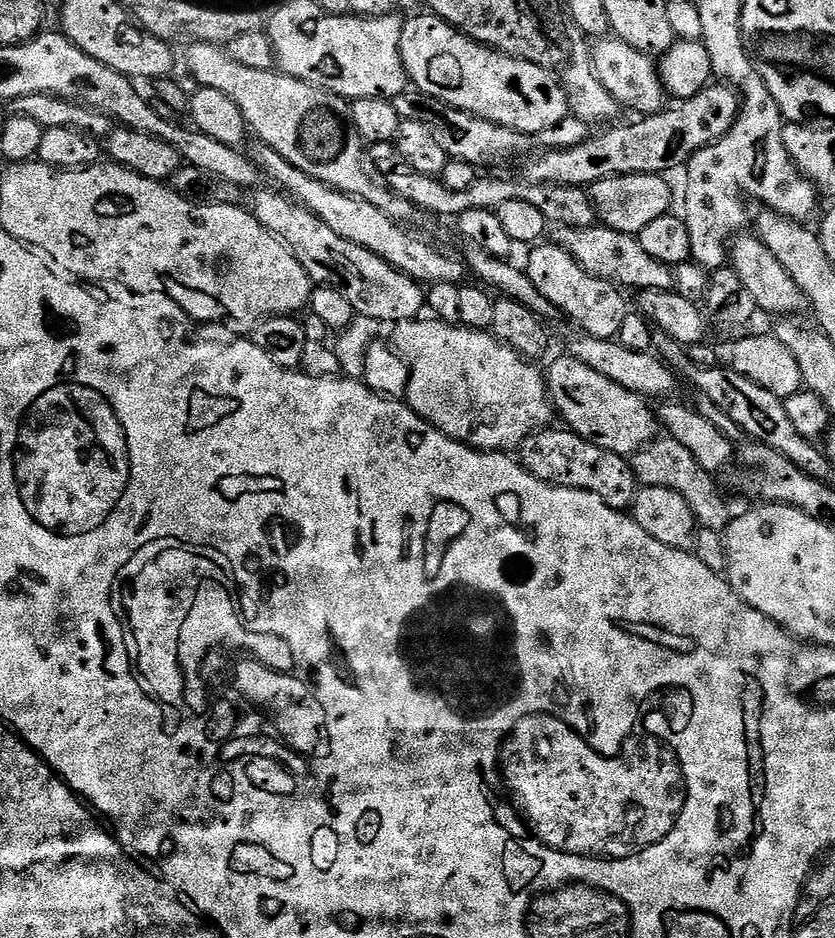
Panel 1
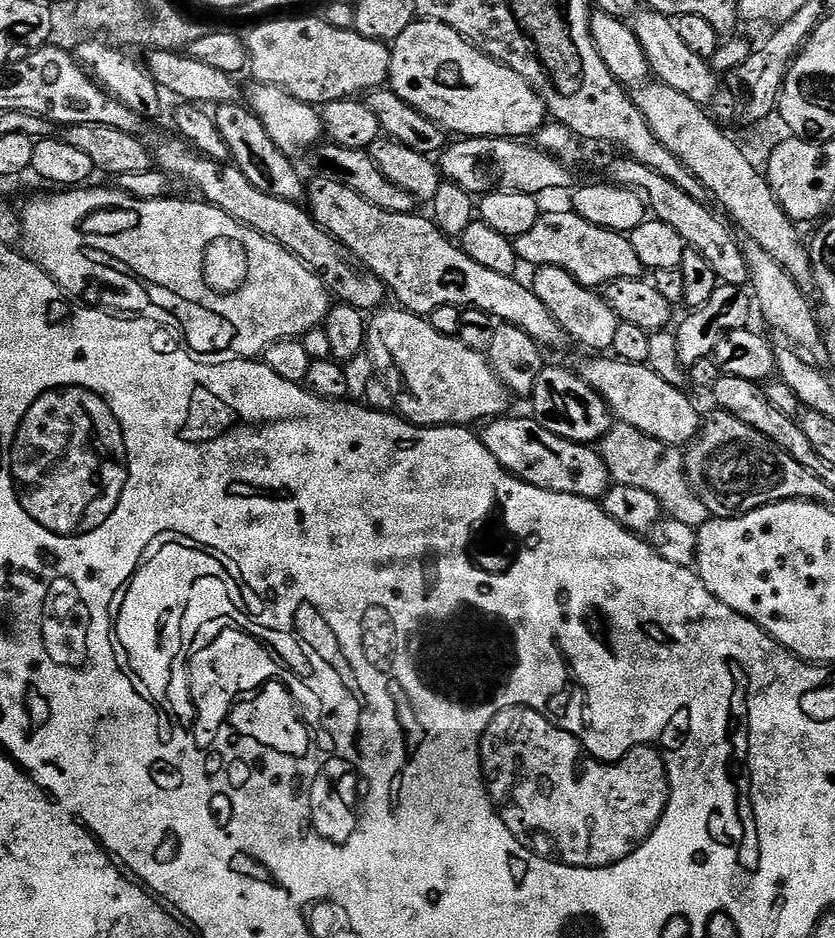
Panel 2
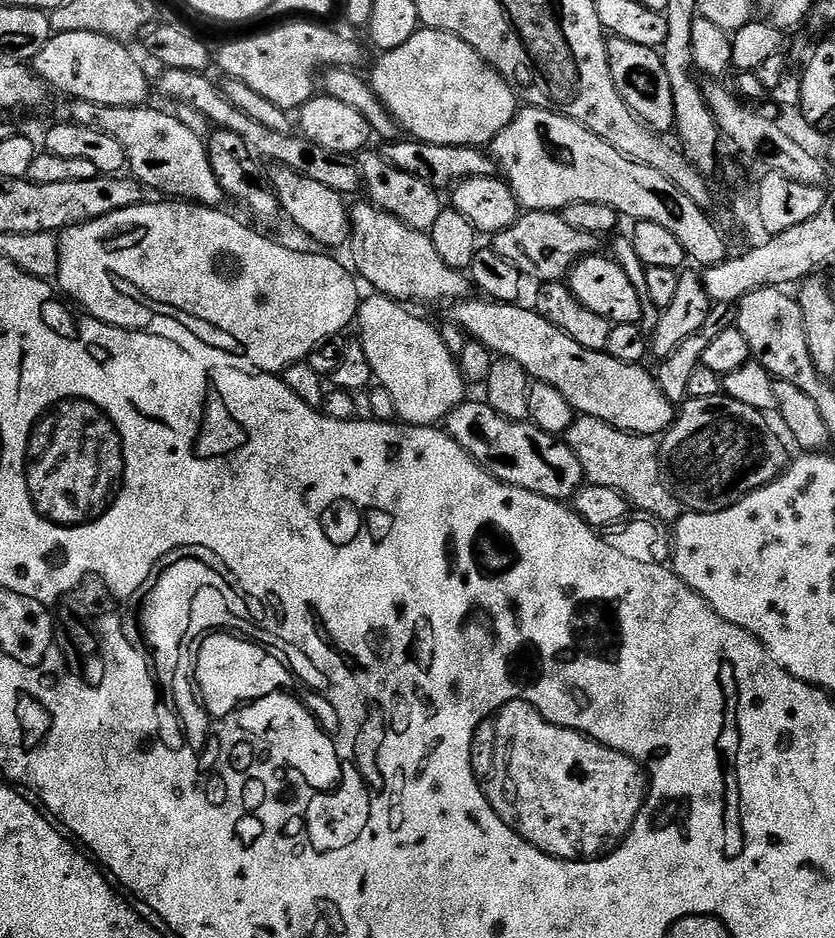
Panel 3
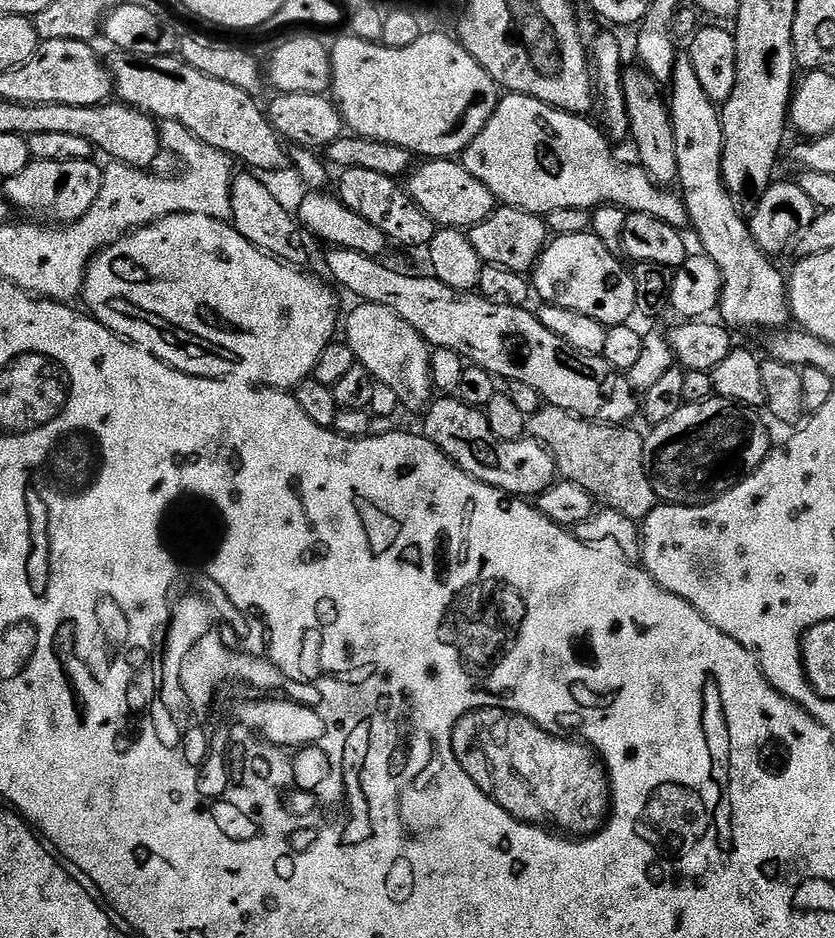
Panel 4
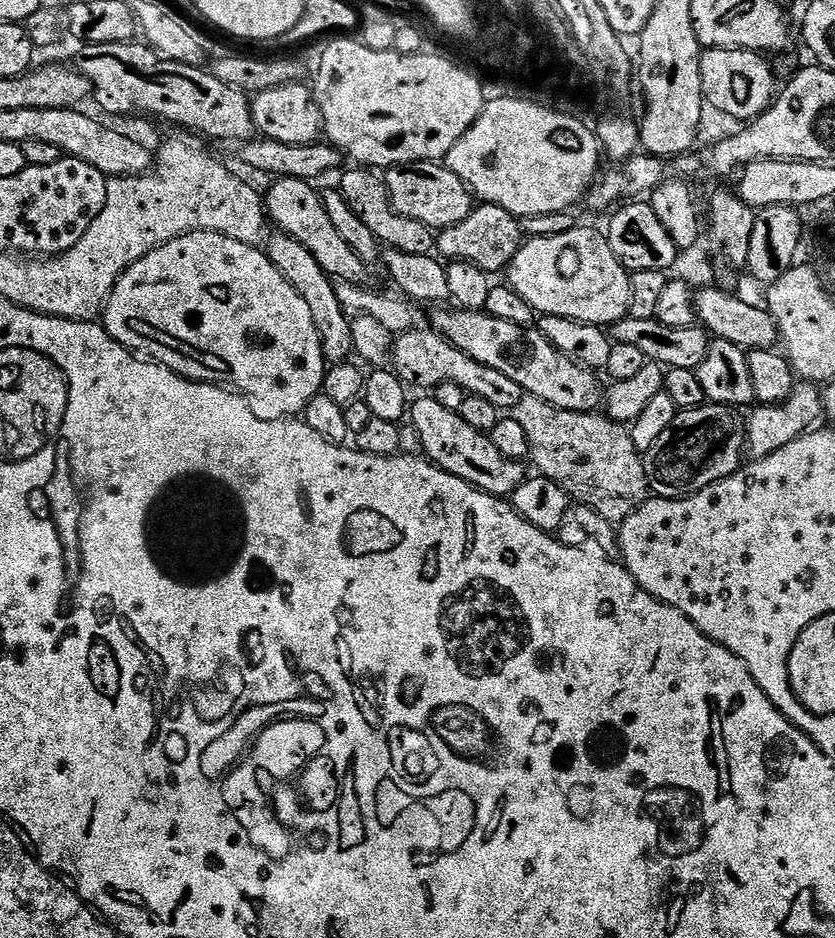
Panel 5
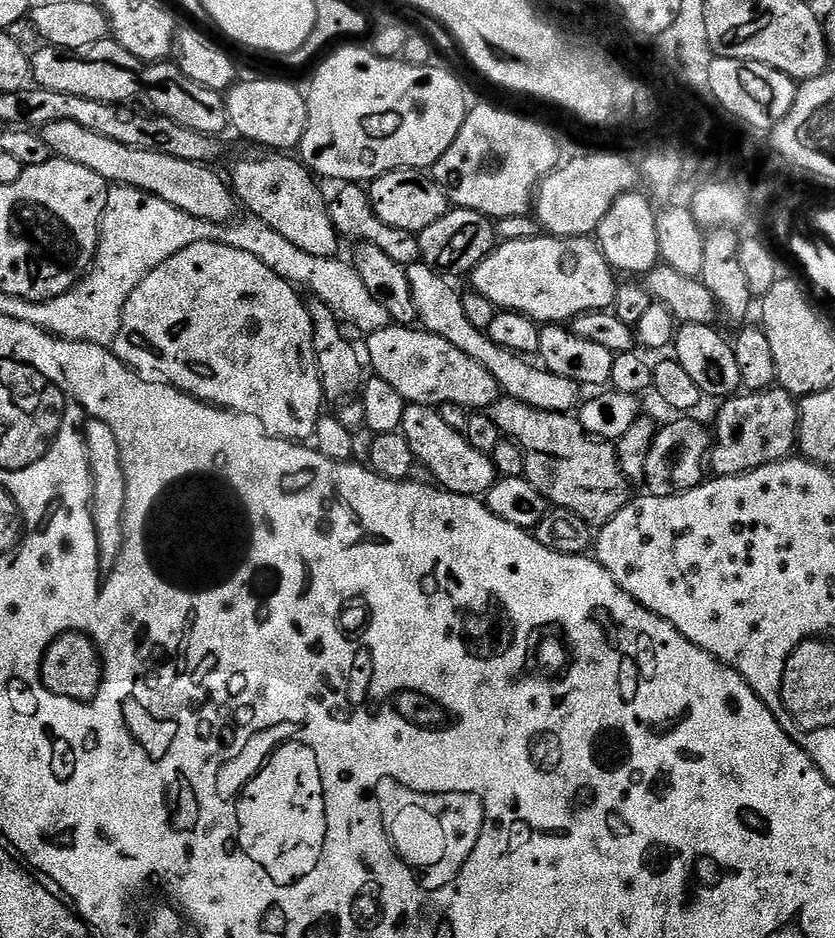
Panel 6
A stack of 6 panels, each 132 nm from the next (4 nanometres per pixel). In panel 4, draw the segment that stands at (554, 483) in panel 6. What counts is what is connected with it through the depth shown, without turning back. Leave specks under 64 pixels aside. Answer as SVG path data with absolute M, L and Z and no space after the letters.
M544 406L529 419L528 432L531 439L540 441L550 450L557 473L563 479L582 486L582 490L592 495L593 501L600 503L601 500L604 508L612 508L618 514L637 522L643 522L656 509L656 491L648 477L648 467L644 464L644 436L636 433L632 426L582 420L573 412Z

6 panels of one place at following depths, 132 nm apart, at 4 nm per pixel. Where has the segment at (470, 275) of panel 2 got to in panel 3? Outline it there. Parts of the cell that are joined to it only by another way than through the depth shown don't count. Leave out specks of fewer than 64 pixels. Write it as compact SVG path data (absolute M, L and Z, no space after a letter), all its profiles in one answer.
M361 202L361 204L352 204L350 208L350 249L352 248L352 260L356 263L355 271L358 273L359 279L363 281L365 285L369 284L369 289L375 290L381 296L388 296L391 300L397 302L409 302L408 300L421 300L424 304L436 304L439 300L452 300L451 302L459 302L469 295L468 288L470 289L470 280L467 275L459 268L451 268L446 266L446 262L442 262L442 257L438 254L438 250L434 250L434 242L431 235L427 232L419 232L414 230L410 226L406 226L402 222L398 222L398 218L394 218L390 214L386 214L380 208L376 208L374 205Z

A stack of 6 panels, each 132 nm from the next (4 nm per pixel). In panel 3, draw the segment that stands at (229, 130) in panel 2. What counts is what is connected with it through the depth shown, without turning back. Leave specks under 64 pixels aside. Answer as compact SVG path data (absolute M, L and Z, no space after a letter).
M273 167L270 172L270 183L272 189L276 191L276 197L280 203L281 213L285 217L289 216L292 219L292 224L300 232L305 232L316 245L324 250L336 250L332 248L340 248L349 243L350 240L350 208L346 203L345 197L339 192L330 190L330 186L322 186L322 182L314 182L314 178L306 178L302 174L298 174L289 168Z

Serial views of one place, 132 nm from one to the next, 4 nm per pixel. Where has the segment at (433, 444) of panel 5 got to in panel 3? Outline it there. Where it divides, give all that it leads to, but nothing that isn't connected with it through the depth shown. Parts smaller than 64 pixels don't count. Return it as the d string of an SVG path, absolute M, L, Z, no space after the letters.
M472 398L465 399L463 404L459 404L449 414L446 431L454 438L454 442L458 442L458 446L462 446L462 450L466 450L466 454L470 454L470 458L474 458L488 473L501 480L503 484L518 486L522 490L530 490L534 494L551 500L568 502L586 483L582 462L578 462L574 450L570 450L570 446L559 435L542 430L537 424L531 422L517 422L502 418L502 414L495 412L487 402L480 401L479 404Z

